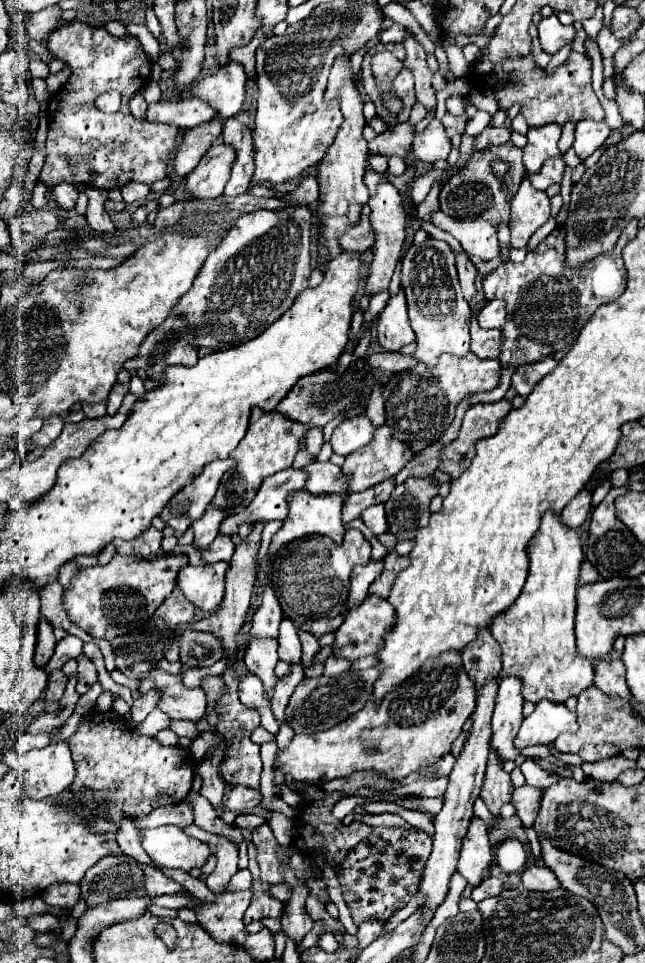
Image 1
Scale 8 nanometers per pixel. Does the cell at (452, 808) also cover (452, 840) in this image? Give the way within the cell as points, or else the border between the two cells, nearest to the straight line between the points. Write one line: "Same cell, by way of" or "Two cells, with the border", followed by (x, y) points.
Same cell, by way of (448, 824)

